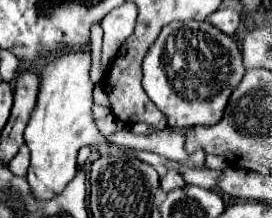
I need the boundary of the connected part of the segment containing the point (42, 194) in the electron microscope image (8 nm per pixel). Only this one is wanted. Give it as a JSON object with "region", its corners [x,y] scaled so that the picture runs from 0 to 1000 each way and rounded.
{"region":[[[272,239],[199,266],[199,284],[176,284],[154,367],[147,367],[147,431],[140,477],[110,532],[110,560],[88,606],[96,670],[110,679],[110,771],[103,771],[103,844],[118,872],[125,917],[191,917],[191,899],[213,899],[235,853],[279,807],[287,789],[287,688],[301,670],[346,670],[368,651],[434,661],[434,670],[478,670],[500,688],[551,688],[581,706],[581,670],[610,670],[610,587],[559,615],[559,624],[507,624],[507,615],[463,615],[456,596],[434,596],[412,633],[382,633],[346,569],[338,541],[338,404],[324,349],[331,321],[331,239]]]}

